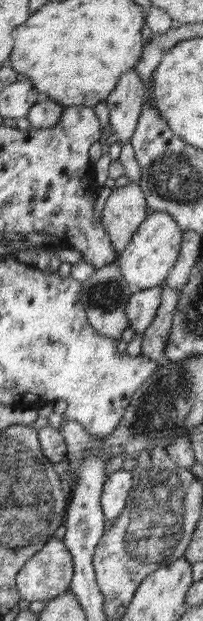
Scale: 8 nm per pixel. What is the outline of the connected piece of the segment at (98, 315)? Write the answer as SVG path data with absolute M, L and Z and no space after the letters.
M109 264L98 268L88 280L83 281L83 289L79 296L79 301L87 313L89 325L102 336L115 341L120 340L125 329L129 328L125 307L134 290L126 285L125 278L116 265Z

